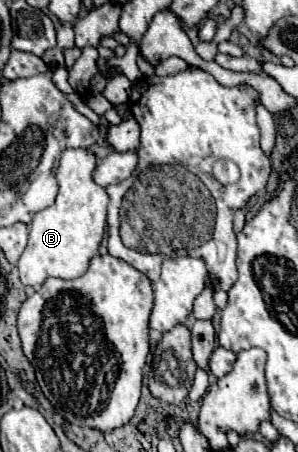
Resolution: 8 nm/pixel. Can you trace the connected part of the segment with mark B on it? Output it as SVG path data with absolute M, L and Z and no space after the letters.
M66 149L62 153L60 165L58 165L58 185L60 185L60 193L56 197L56 203L52 207L46 207L42 211L38 211L30 223L30 239L28 245L18 261L18 271L20 271L20 281L24 285L42 285L48 277L60 277L60 279L76 279L80 277L88 265L90 259L94 255L98 255L98 247L100 241L104 237L106 231L106 207L108 207L108 195L106 189L100 187L94 179L92 173L96 169L96 155L90 149Z

